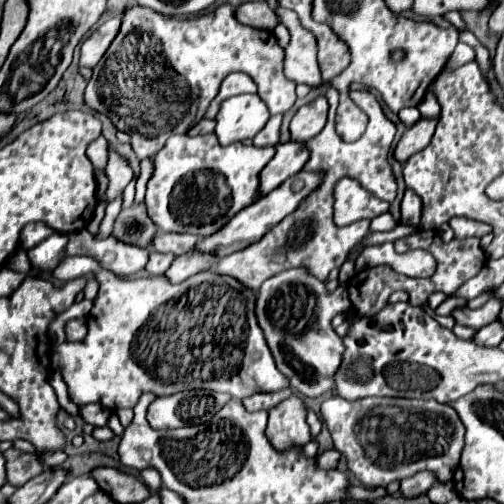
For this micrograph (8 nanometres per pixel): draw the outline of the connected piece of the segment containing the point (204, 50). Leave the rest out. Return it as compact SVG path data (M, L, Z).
M222 3L216 9L198 15L194 19L166 17L164 13L154 13L152 9L146 7L128 5L124 9L118 37L110 43L110 49L104 53L102 61L94 67L92 79L88 81L84 93L84 101L90 109L106 115L116 125L118 131L130 133L132 149L136 157L146 159L156 155L164 147L170 135L186 133L198 121L198 115L202 119L210 101L216 97L222 79L234 71L248 73L256 81L258 95L268 105L272 115L286 113L296 101L296 83L284 77L282 63L284 63L284 49L278 45L274 33L242 25L234 17L234 7L230 3Z

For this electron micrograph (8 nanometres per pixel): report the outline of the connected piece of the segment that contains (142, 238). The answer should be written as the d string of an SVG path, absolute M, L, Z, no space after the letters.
M132 205L130 209L122 211L114 223L114 233L118 239L148 247L158 227L150 221L146 213L146 205Z

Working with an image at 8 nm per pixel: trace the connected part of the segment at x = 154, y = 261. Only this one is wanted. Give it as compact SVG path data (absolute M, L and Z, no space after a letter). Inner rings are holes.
M152 251L152 253L150 253L150 261L148 261L148 265L146 265L146 271L148 271L150 275L162 275L162 273L170 267L172 259L174 259L172 253Z

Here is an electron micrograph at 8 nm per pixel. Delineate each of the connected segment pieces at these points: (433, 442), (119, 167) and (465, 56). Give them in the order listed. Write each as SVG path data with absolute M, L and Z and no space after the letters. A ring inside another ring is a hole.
M334 395L322 403L322 417L330 429L334 447L348 461L348 471L364 487L386 487L420 471L430 471L438 483L448 483L458 467L466 429L458 413L446 403L394 397L348 401Z
M110 151L110 159L108 159L108 167L106 167L106 177L110 179L110 185L106 189L106 197L104 203L108 205L110 201L114 201L116 197L120 197L126 189L126 185L132 181L134 173L128 165L128 161L124 157L120 157L118 153Z
M458 42L454 53L450 55L450 61L446 61L446 69L444 71L450 71L450 69L458 69L470 61L476 59L476 51L472 49L468 44Z

